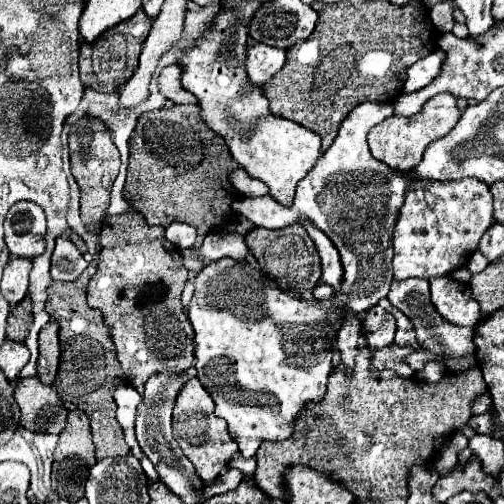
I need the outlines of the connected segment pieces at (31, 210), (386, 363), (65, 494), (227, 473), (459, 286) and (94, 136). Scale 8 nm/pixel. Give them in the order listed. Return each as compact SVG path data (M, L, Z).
M31 201L15 203L5 217L5 243L13 257L33 259L45 251L45 213Z
M391 343L391 345L375 351L375 355L373 355L373 369L393 369L401 377L411 377L413 371L411 371L411 367L407 367L407 361L405 361L405 357L411 351L413 351L411 345Z
M73 409L67 417L67 427L61 431L59 443L55 449L51 479L53 479L53 489L57 491L57 495L61 499L67 499L69 503L75 503L77 499L81 499L85 493L85 481L87 481L89 469L95 463L97 463L97 459L95 459L95 447L93 447L93 439L91 439L91 431L89 431L89 417L87 417L87 413Z
M225 469L213 483L205 485L205 497L213 497L213 495L219 495L219 493L227 493L231 489L237 489L239 483L245 479L245 475L239 471L239 469Z
M449 275L443 279L431 279L431 301L437 311L455 325L477 325L481 319L479 303L473 299L471 287Z
M81 119L71 127L69 155L71 155L71 173L81 187L81 217L87 229L97 229L103 225L103 217L107 217L111 187L121 165L119 151L111 141L109 129L99 119Z

